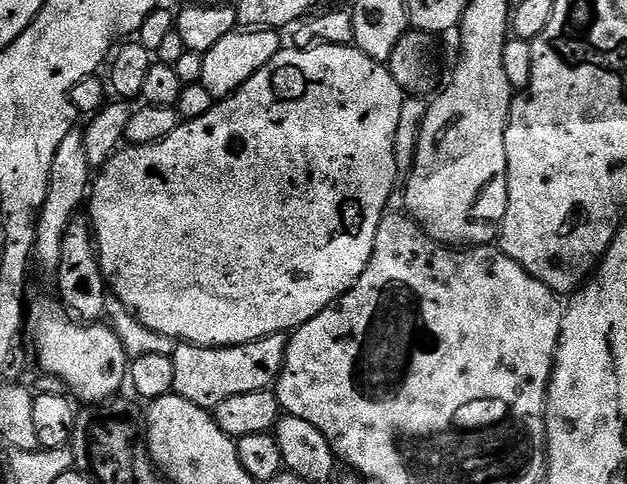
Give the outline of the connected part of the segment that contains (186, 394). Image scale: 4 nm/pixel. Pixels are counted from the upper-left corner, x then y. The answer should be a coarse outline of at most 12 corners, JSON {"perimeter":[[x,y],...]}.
{"perimeter":[[287,333],[231,348],[179,343],[173,395],[213,410],[265,392]]}

